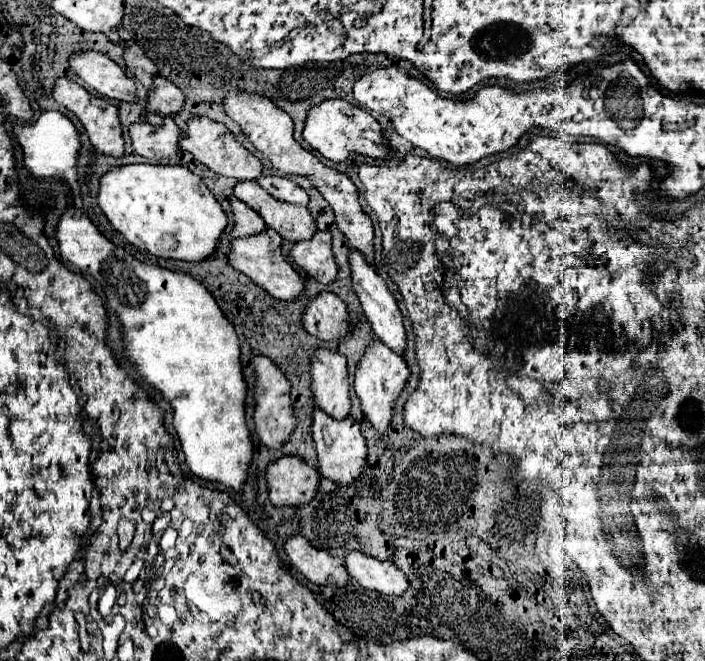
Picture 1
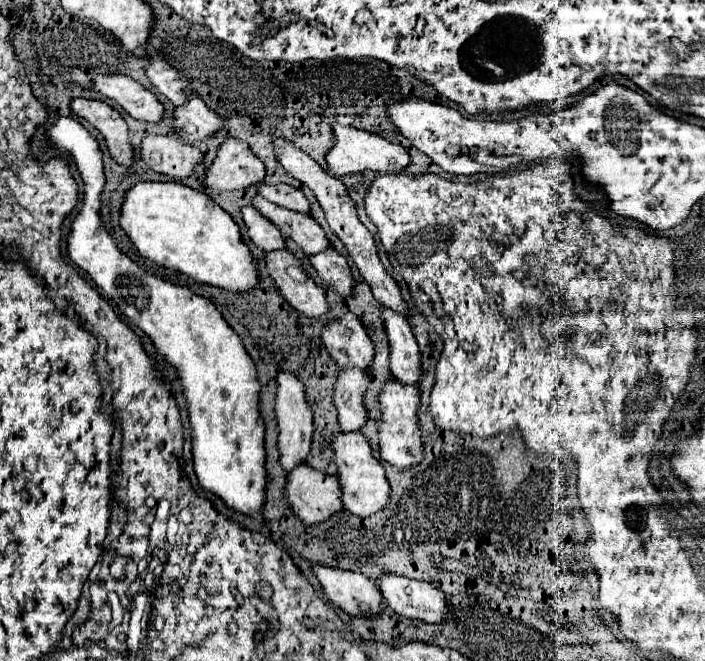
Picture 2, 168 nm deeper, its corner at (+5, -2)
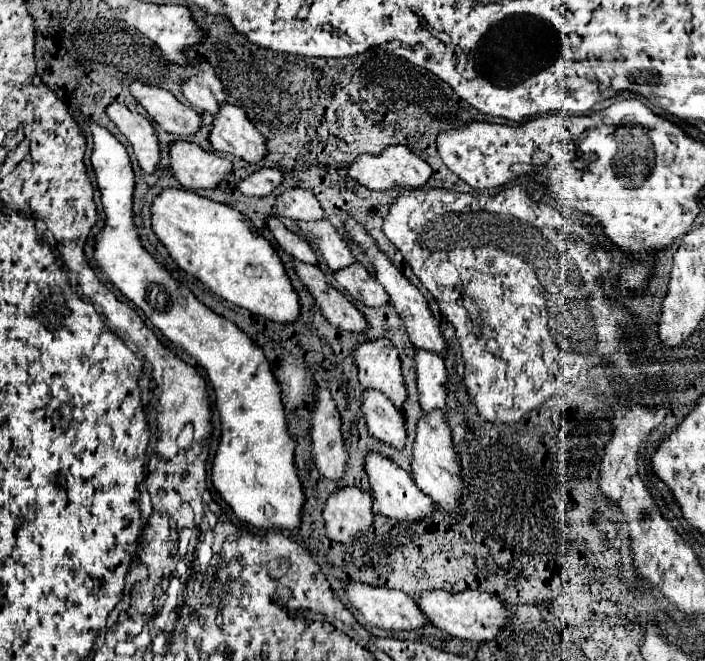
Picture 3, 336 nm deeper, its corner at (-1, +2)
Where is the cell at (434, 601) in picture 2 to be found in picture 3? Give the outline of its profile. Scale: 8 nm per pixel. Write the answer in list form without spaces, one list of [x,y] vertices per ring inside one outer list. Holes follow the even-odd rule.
[[[428,591],[422,593],[422,597],[418,597],[418,607],[438,629],[462,641],[474,641],[474,643],[492,641],[498,635],[498,631],[502,631],[504,625],[508,625],[510,619],[514,617],[512,611],[496,595],[488,595],[482,591],[464,591],[464,593]]]

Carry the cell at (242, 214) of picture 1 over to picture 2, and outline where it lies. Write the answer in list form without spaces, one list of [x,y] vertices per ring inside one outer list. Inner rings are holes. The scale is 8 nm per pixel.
[[[244,207],[242,219],[244,219],[246,233],[248,233],[250,241],[258,249],[262,249],[262,251],[284,249],[284,239],[280,235],[280,231],[266,217],[262,217],[254,207]]]

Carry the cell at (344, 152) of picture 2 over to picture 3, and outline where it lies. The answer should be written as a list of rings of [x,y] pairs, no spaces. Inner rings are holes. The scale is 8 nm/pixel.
[[[392,145],[382,155],[362,155],[350,167],[352,179],[356,179],[360,185],[364,185],[368,189],[376,189],[376,191],[388,191],[394,187],[418,189],[418,187],[424,187],[428,183],[430,175],[432,175],[432,167],[426,161],[422,161],[420,157],[416,157],[404,145]]]

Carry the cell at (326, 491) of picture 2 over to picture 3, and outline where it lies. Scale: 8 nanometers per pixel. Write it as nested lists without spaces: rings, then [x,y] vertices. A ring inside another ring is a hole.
[[[344,487],[330,495],[322,517],[328,537],[336,543],[350,545],[374,523],[372,495],[358,487]]]

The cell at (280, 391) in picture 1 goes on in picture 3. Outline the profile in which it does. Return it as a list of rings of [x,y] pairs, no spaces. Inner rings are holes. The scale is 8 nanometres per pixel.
[[[318,389],[316,407],[312,411],[310,441],[314,449],[314,465],[332,481],[340,481],[348,469],[348,451],[340,425],[340,413],[330,391]]]

